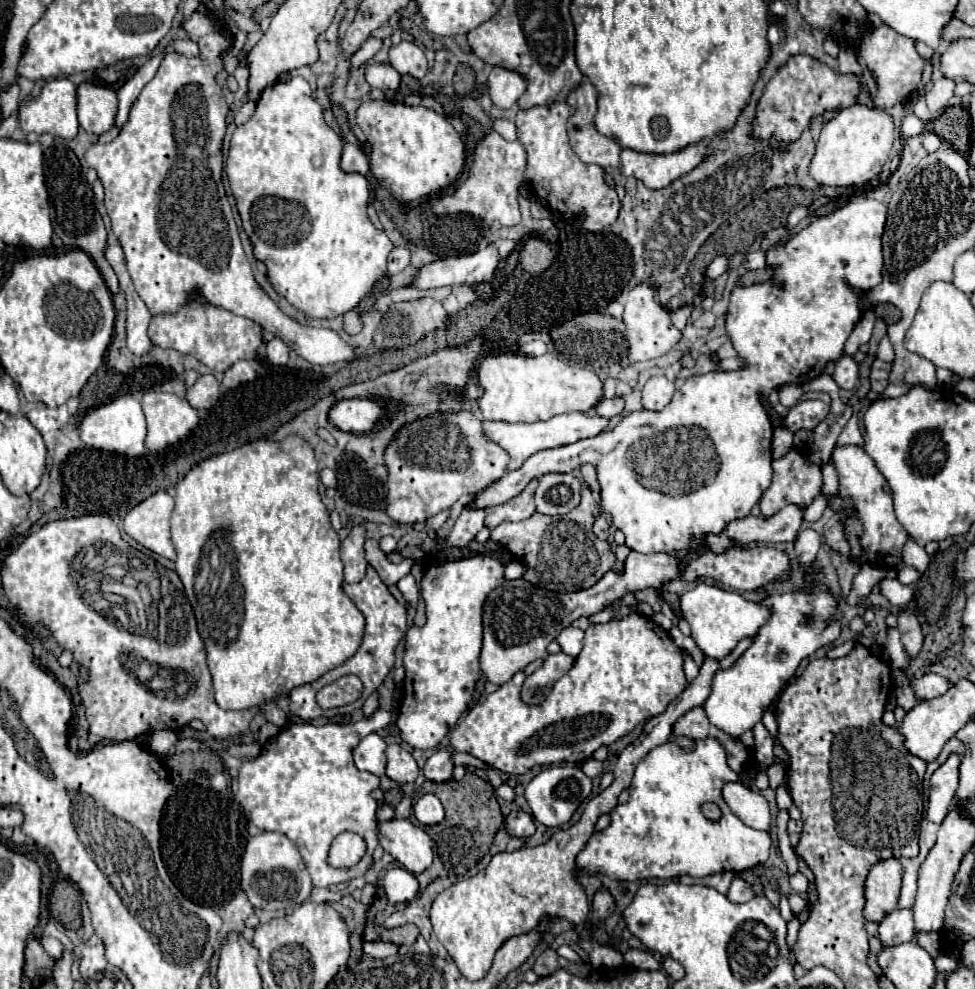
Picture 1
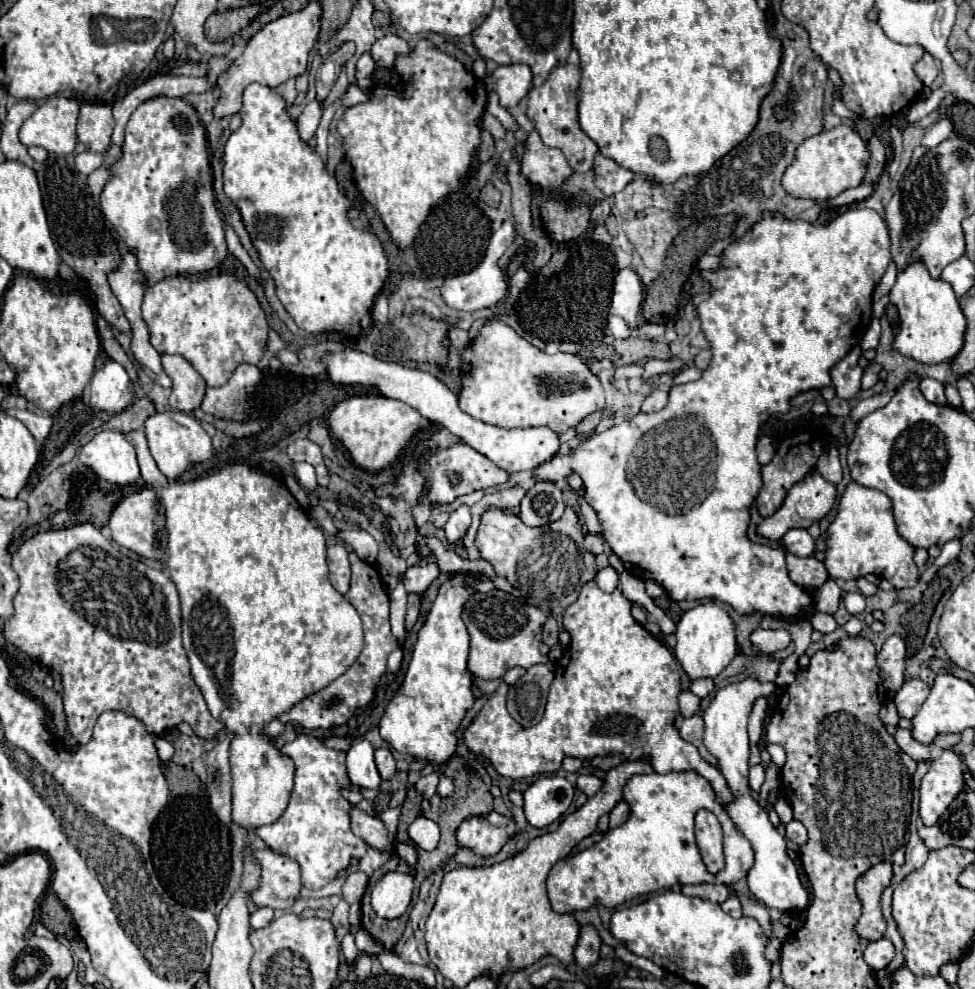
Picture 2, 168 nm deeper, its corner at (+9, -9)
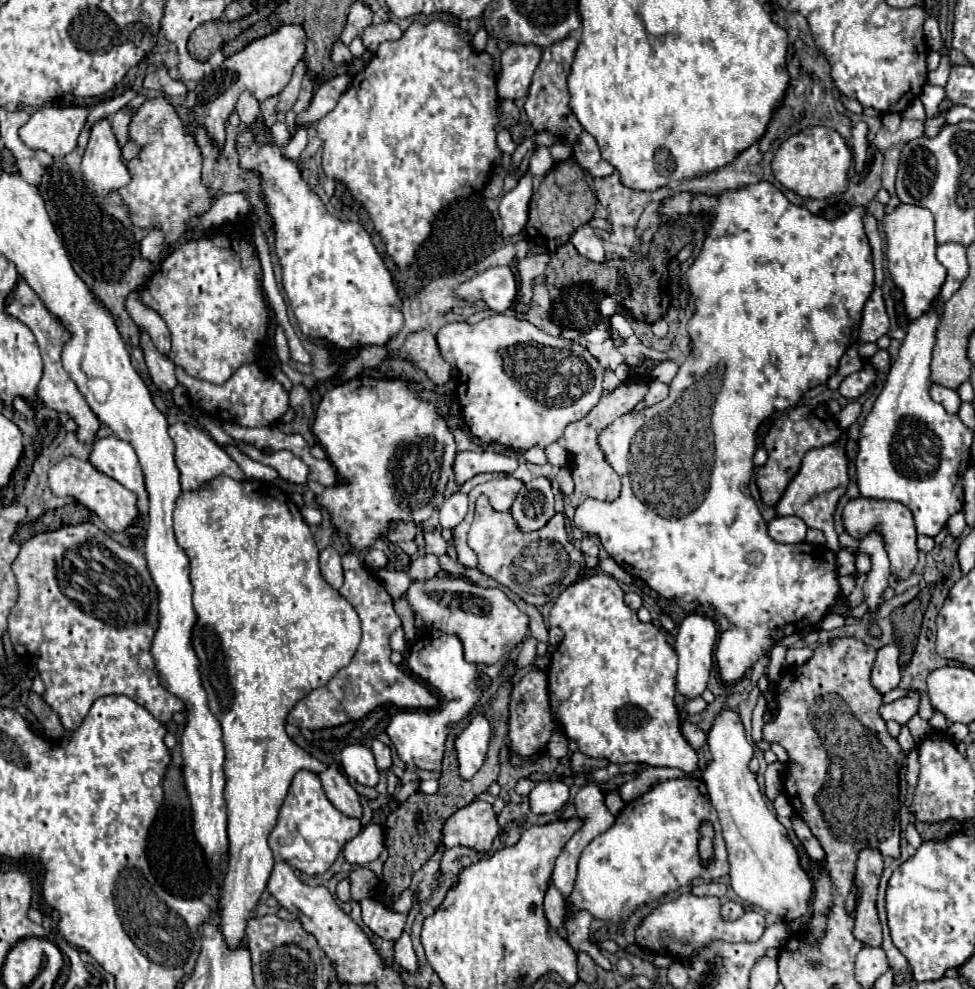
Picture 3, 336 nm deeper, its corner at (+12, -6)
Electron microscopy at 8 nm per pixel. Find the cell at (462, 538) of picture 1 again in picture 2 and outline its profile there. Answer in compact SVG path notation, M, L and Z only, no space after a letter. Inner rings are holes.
M460 505L456 511L450 513L450 519L448 519L446 527L444 527L446 539L450 543L456 543L458 539L462 539L464 531L468 531L468 523L470 523L470 507Z

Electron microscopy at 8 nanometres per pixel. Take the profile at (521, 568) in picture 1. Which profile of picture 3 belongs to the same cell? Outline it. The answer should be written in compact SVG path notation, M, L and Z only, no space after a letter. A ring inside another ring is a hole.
M375 570L375 576L383 582L385 590L391 594L393 600L399 600L405 596L405 592L409 590L411 578L407 576L407 572L397 572L397 570Z

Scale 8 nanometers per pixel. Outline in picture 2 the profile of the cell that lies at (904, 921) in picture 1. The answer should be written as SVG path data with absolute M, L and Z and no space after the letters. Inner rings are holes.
M882 937L880 941L876 941L876 943L868 943L868 947L866 947L866 951L864 951L864 961L874 969L874 971L878 971L878 969L884 969L892 959L894 959L894 945L886 939L886 937Z

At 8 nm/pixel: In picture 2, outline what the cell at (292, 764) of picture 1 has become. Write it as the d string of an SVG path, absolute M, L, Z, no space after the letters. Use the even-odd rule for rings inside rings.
M298 735L294 741L286 743L282 747L282 753L292 757L292 761L296 763L296 779L294 779L294 791L288 803L288 809L284 811L284 815L266 827L258 827L256 835L264 839L264 843L282 855L292 857L302 871L302 885L308 889L320 889L326 883L330 883L332 879L336 879L336 875L346 869L350 865L352 857L362 859L366 855L366 843L356 837L350 829L350 819L348 819L348 807L352 807L342 795L340 789L354 789L348 775L346 775L346 767L344 767L344 753L336 751L336 749L328 749L320 739L310 737L310 735Z

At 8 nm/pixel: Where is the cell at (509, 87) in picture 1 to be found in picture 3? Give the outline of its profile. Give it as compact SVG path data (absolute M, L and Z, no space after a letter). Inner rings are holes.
M507 46L501 54L501 74L497 80L497 92L501 100L523 98L529 92L533 72L541 60L537 46Z

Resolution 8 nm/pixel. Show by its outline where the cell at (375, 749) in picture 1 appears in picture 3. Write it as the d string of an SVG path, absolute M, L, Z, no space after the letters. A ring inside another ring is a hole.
M351 744L341 750L341 766L345 774L357 780L363 786L377 786L379 770L375 766L375 758L371 748L363 744Z

